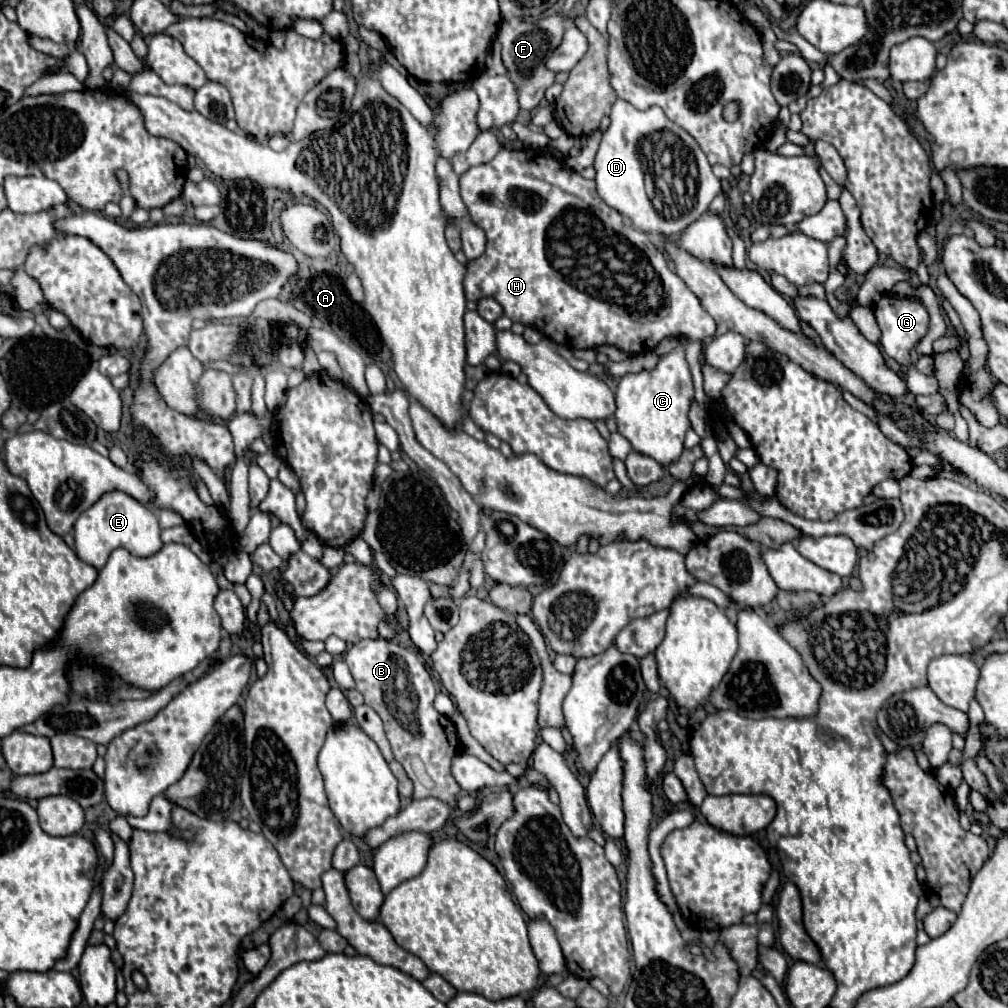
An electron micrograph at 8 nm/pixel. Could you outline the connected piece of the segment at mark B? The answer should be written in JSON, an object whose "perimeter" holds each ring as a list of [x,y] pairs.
{"perimeter":[[[362,639],[354,643],[344,655],[350,673],[356,679],[356,689],[364,695],[364,703],[372,707],[384,721],[394,759],[404,767],[414,783],[414,799],[434,797],[448,807],[458,807],[458,793],[462,791],[452,777],[452,759],[464,751],[458,729],[446,715],[434,709],[436,685],[426,671],[420,653],[396,645],[388,639]]]}

